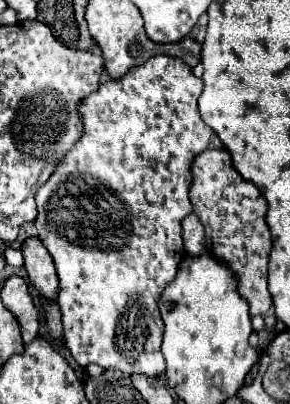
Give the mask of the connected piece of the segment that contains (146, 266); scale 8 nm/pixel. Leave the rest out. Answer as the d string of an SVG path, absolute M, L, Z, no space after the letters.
M158 55L154 59L148 59L142 67L132 67L122 79L118 81L108 81L100 85L96 93L86 97L80 105L80 113L84 117L84 135L82 139L72 147L70 153L64 155L64 159L58 163L54 175L48 179L46 185L42 185L36 191L36 205L38 205L38 217L34 221L38 229L40 241L46 245L50 251L56 273L60 279L60 293L58 293L58 305L62 311L62 323L64 323L64 341L66 347L70 349L72 357L76 359L78 365L86 367L90 363L100 365L102 369L120 369L126 373L144 373L150 377L160 377L164 373L164 355L160 351L162 343L162 333L164 333L164 323L160 317L158 309L158 299L164 291L164 287L174 279L178 273L178 267L184 259L182 251L182 227L180 221L192 213L192 203L188 197L190 189L190 163L194 155L202 153L212 137L212 129L202 121L200 111L198 111L198 97L202 93L202 79L194 77L190 67L182 63L180 59Z

